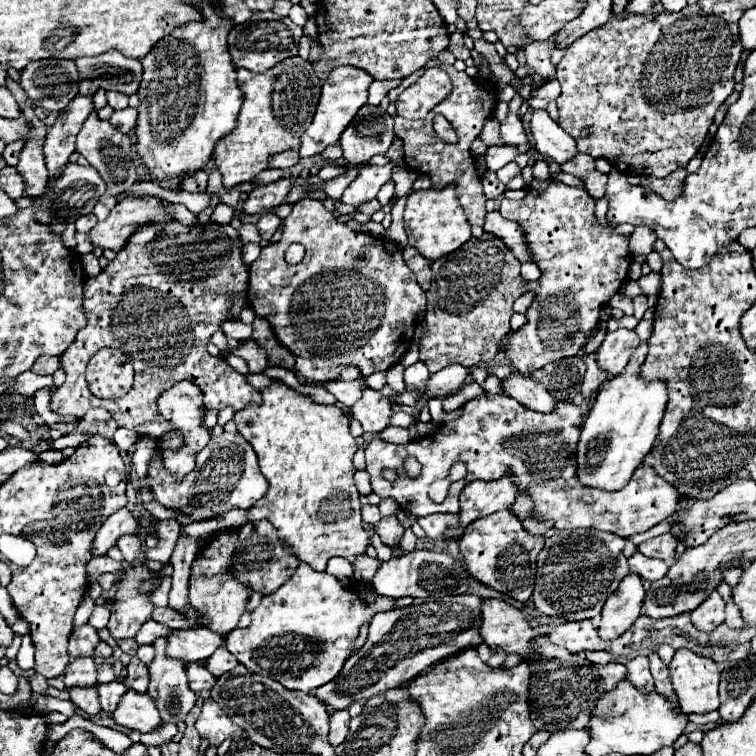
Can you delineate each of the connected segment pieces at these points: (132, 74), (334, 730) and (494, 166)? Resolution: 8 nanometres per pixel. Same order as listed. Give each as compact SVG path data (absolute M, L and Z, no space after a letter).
M110 49L102 55L76 59L80 79L92 81L104 91L122 91L126 95L136 93L142 81L142 65L138 59L124 57L118 49Z
M334 711L334 715L330 717L330 733L328 733L328 741L336 747L340 745L346 735L348 735L348 723L350 723L350 715L348 711Z
M494 145L486 151L486 167L488 171L498 171L502 165L514 161L518 155L516 145Z

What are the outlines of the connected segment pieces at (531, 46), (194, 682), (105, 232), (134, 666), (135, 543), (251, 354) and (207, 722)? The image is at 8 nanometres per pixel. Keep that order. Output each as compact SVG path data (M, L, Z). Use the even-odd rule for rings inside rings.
M527 37L527 44L523 49L524 55L526 55L526 63L530 65L530 69L536 71L544 79L552 79L556 75L556 67L550 61L552 49L554 49L554 43L552 45L544 45L544 41L531 43L529 37Z
M188 663L188 685L194 693L200 693L204 689L212 689L216 683L216 677L210 675L210 671L202 663Z
M126 197L110 211L108 219L98 223L88 235L94 247L120 251L136 227L156 221L166 223L172 215L160 207L156 197Z
M132 657L132 661L128 663L128 675L124 679L124 685L138 693L146 693L148 681L148 665L144 665L138 657Z
M122 535L118 539L118 549L122 551L124 561L134 563L142 553L142 539L136 537L136 535Z
M248 339L242 343L242 347L234 349L232 351L234 355L242 357L246 363L248 363L248 369L250 373L260 373L264 371L264 367L268 365L268 359L266 359L266 351L260 349L260 345L254 341L254 339Z
M206 699L200 711L200 717L196 721L196 729L202 739L206 739L212 747L218 747L222 741L232 739L238 743L242 739L242 729L234 725L228 715L218 707L214 699Z

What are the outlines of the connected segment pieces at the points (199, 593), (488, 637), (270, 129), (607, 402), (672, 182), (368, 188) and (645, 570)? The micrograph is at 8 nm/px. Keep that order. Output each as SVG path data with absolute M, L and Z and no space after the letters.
M230 533L228 537L216 537L212 539L202 553L192 563L192 575L190 575L190 603L198 609L200 619L198 623L210 627L212 631L220 635L228 635L236 625L242 613L246 613L250 589L240 583L240 579L230 571L230 563L234 559L234 549L238 543L238 535Z
M502 599L482 601L482 623L480 635L492 649L502 649L506 653L520 653L526 661L532 661L532 681L530 681L530 719L536 729L546 729L550 733L564 729L584 729L588 727L594 703L616 687L618 681L626 679L626 667L620 663L596 665L590 663L584 653L570 653L548 641L546 635L538 635L520 609Z
M300 57L298 65L296 61L286 59L264 73L238 69L238 87L244 93L238 125L232 133L222 137L214 149L214 163L222 173L224 187L252 181L260 171L268 167L266 159L270 155L300 147L300 135L312 123L320 99L322 81L318 79L312 63Z
M640 343L626 369L618 377L606 381L598 391L590 413L586 415L576 451L576 473L582 485L606 491L622 489L654 445L666 409L666 385L662 381L638 379L638 369L646 359L646 353L648 343Z
M678 167L674 173L670 173L668 177L664 179L656 179L656 177L642 177L642 187L648 187L650 191L658 193L660 197L672 201L676 199L680 193L682 193L682 187L684 187L684 179L686 179L688 171Z
M390 161L382 167L378 165L362 165L360 167L360 175L346 187L344 195L342 195L342 203L348 205L360 205L366 203L370 199L376 197L376 193L380 191L380 187L392 177L392 169L394 167L402 167L402 161Z
M640 551L634 553L634 555L628 559L628 563L630 563L630 569L632 569L634 573L638 573L638 575L640 575L642 579L646 579L646 581L658 581L658 579L662 579L662 577L666 575L666 571L668 571L666 561L662 561L662 559L650 559L650 557L642 555Z

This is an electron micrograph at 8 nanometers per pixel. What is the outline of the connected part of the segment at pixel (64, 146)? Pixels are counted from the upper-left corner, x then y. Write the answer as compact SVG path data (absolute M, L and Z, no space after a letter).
M78 95L68 103L68 107L60 113L56 123L48 129L48 135L44 141L44 157L50 173L48 187L54 187L54 175L62 171L62 167L68 163L68 157L76 151L74 147L76 135L92 109L94 109L92 97Z

